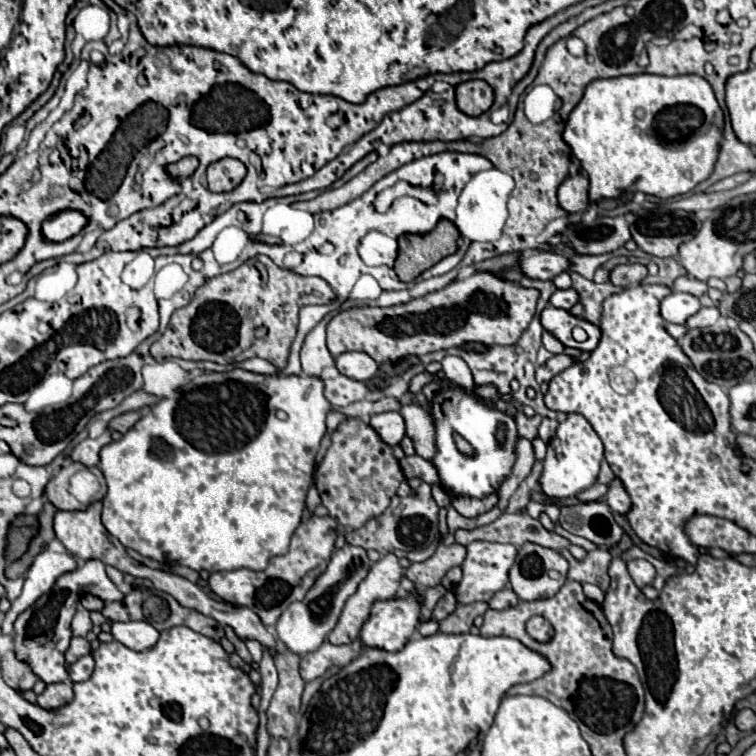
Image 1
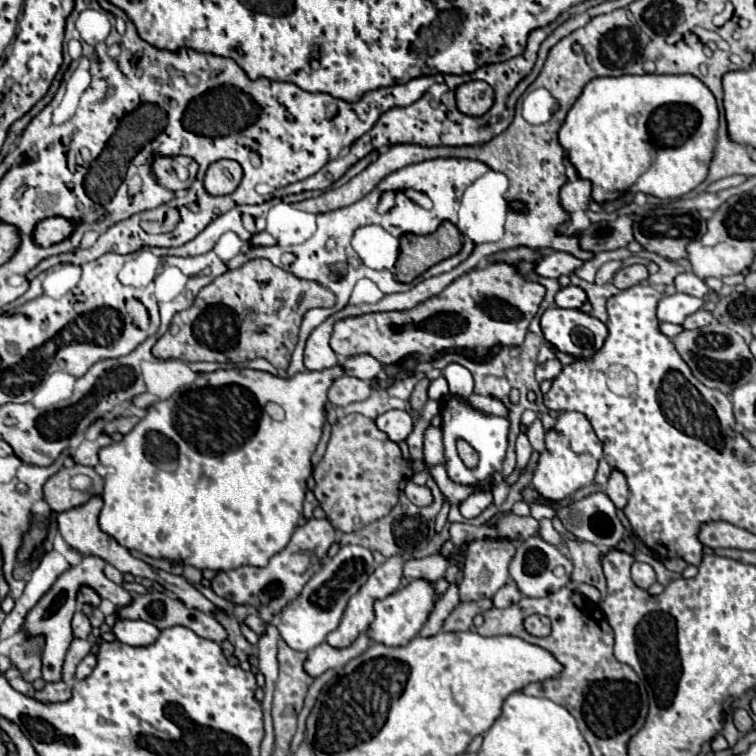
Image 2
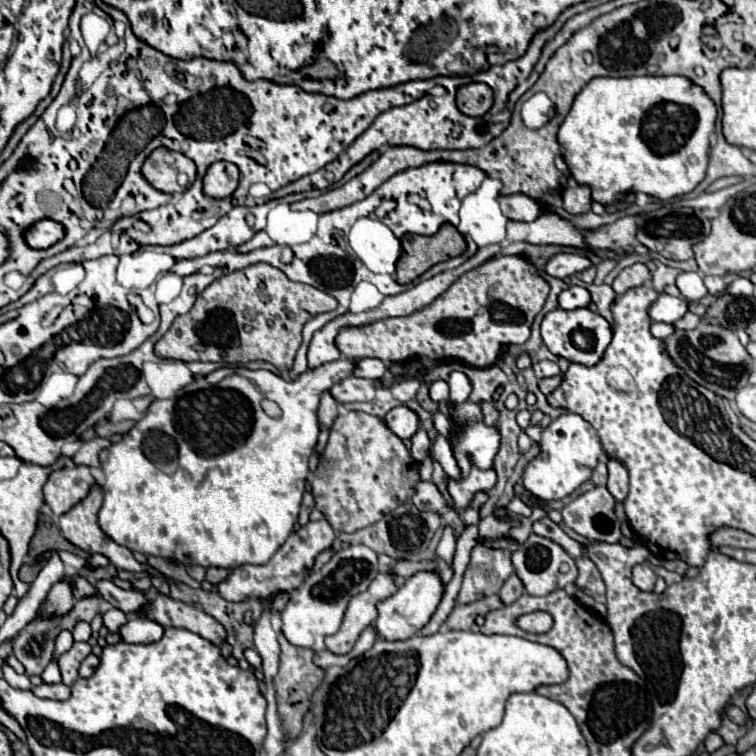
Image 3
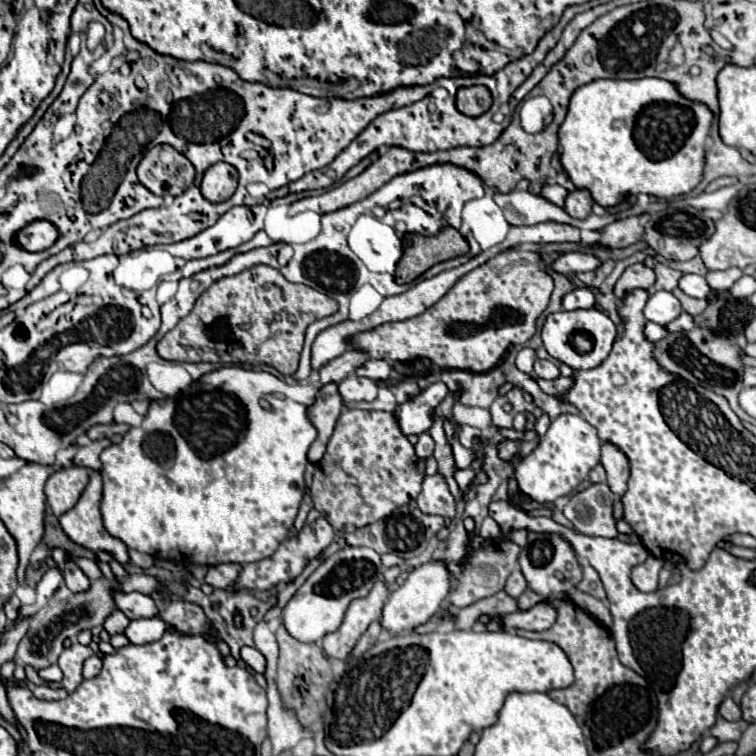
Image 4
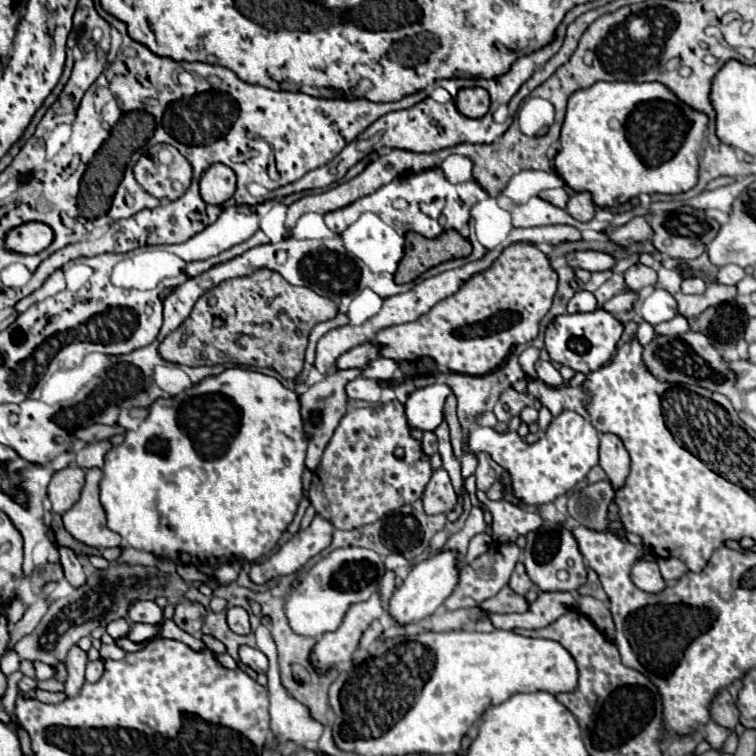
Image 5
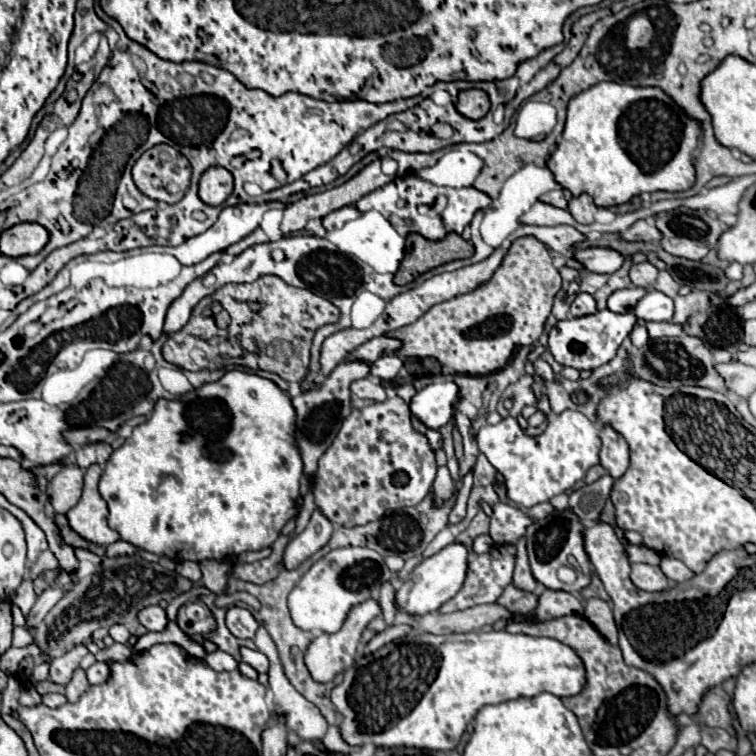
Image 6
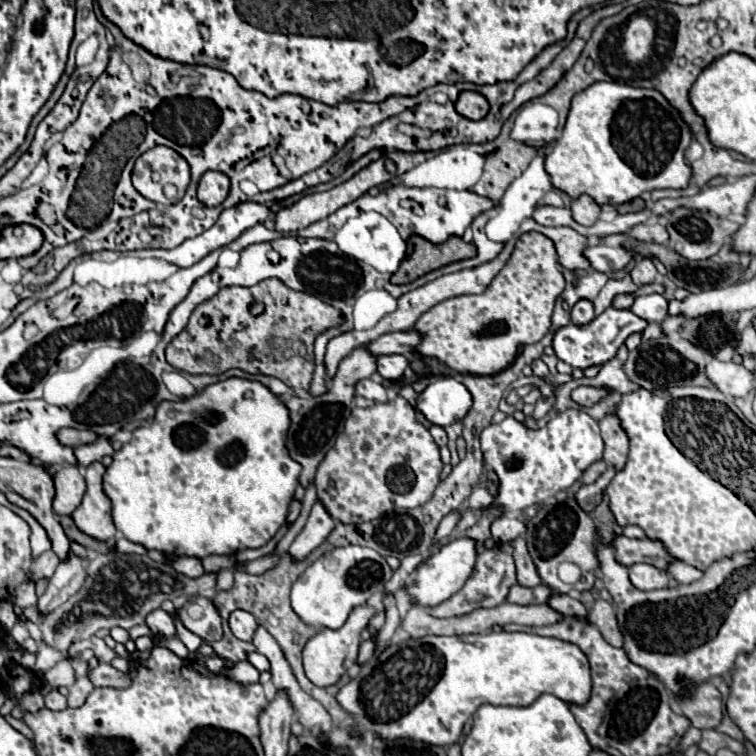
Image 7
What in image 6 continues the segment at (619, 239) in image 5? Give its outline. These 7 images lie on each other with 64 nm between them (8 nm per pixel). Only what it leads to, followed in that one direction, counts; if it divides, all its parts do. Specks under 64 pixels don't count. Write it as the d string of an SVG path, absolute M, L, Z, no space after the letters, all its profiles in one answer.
M638 220L620 236L624 240L646 240L646 242L660 242L662 240L662 232L652 222L646 222L646 220Z

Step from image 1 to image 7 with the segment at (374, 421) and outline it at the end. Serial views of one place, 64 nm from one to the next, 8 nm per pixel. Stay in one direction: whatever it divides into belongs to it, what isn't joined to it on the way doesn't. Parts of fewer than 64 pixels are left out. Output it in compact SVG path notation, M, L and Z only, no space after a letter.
M448 376L434 380L420 396L418 396L418 410L438 426L450 426L460 422L472 406L472 394L466 386Z

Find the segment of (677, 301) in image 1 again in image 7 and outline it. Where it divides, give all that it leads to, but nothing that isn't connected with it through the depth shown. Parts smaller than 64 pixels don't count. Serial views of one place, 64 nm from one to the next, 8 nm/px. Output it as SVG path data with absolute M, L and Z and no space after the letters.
M648 294L638 296L630 308L636 316L648 320L648 322L662 322L668 314L668 300L662 294Z

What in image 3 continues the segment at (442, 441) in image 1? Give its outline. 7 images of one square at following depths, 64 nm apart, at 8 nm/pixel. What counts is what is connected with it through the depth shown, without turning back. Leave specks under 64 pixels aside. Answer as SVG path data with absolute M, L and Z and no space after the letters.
M462 424L458 426L458 446L454 458L462 468L462 476L466 478L472 466L480 466L480 470L492 468L492 458L498 452L500 436L494 426L480 424Z

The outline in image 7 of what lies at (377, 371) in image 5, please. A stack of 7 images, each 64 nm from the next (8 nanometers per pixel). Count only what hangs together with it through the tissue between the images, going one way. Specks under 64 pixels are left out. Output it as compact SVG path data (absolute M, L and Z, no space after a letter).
M388 354L388 356L378 358L378 372L382 378L388 378L388 380L402 378L402 374L408 366L410 366L410 362L402 354Z

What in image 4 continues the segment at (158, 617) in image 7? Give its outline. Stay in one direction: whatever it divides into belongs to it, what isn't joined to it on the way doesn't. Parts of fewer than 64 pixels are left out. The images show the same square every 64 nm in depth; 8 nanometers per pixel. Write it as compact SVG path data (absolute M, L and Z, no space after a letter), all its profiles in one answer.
M132 592L132 594L114 594L116 606L120 612L124 612L130 620L138 618L156 618L158 608L150 596Z

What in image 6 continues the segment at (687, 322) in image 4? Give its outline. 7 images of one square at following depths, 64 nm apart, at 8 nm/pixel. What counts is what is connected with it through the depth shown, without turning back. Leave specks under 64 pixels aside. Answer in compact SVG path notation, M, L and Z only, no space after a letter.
M648 322L648 336L650 338L662 338L662 336L678 336L682 332L680 324L672 324L672 322Z

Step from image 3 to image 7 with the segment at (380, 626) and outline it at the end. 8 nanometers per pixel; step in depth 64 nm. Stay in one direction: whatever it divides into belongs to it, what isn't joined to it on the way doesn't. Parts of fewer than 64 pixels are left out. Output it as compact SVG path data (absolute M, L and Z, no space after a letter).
M462 536L456 540L450 540L446 546L442 546L434 556L430 556L430 560L426 560L416 576L416 582L408 588L408 592L414 596L416 602L420 602L422 606L436 606L440 602L444 602L446 598L450 598L452 594L456 594L464 582L468 580L468 576L474 572L474 562L476 562L476 540Z

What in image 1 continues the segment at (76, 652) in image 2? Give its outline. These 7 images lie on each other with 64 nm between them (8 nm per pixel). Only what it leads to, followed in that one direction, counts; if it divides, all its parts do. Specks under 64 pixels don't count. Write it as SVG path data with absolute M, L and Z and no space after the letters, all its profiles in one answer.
M72 638L70 648L68 648L68 652L66 652L66 664L72 666L78 658L82 658L82 656L86 656L86 654L90 654L90 652L92 652L92 650L90 650L90 642L88 642L86 638Z

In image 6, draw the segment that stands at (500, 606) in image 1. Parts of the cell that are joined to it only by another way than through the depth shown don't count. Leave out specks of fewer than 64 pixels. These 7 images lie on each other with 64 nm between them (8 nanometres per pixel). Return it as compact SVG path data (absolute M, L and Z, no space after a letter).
M520 538L516 542L516 570L514 570L514 586L526 592L534 592L538 588L536 578L530 574L530 562L526 556L526 540Z

